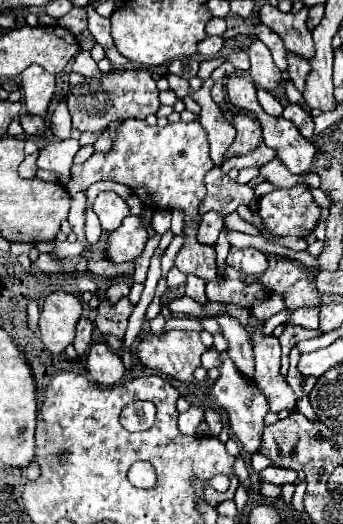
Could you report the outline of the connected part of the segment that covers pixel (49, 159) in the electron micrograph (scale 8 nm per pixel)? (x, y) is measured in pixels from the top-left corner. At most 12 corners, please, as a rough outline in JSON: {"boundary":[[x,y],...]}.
{"boundary":[[76,139],[48,143],[38,167],[70,181],[70,167],[80,145]]}

